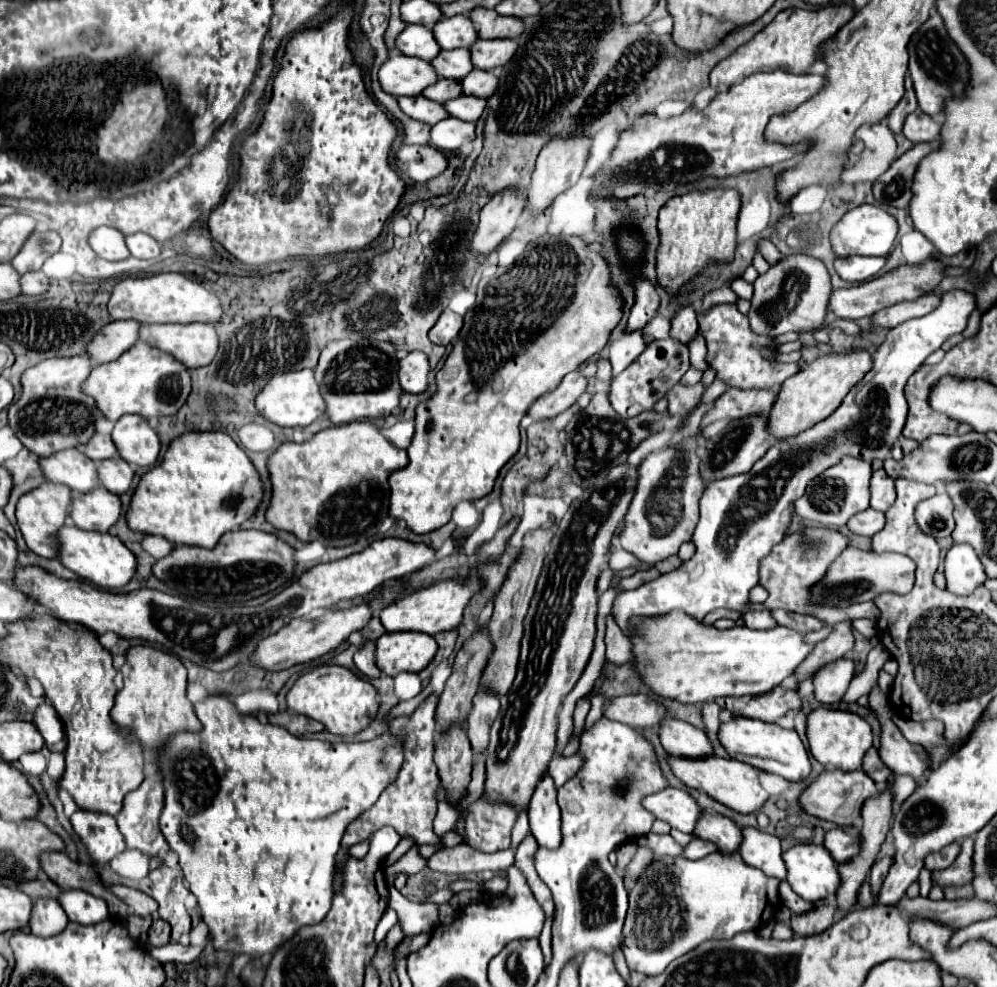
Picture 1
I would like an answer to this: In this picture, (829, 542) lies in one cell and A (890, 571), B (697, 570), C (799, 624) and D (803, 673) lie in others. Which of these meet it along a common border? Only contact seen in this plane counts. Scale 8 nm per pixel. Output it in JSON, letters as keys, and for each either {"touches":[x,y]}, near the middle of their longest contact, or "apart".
{"A":{"touches":[823,578]},"B":{"touches":[767,554]},"C":{"touches":[801,614]},"D":{"touches":[841,620]}}

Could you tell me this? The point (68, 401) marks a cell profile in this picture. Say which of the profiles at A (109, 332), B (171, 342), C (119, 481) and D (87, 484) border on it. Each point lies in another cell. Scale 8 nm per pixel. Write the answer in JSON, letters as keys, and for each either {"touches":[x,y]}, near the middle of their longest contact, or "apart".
{"A":{"touches":[89,358]},"B":"apart","C":"apart","D":{"touches":[57,452]}}

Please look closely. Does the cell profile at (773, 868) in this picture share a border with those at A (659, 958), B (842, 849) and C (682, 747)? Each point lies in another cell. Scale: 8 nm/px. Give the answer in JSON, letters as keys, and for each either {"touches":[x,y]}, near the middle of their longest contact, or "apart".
{"A":{"touches":[757,868]},"B":"apart","C":"apart"}

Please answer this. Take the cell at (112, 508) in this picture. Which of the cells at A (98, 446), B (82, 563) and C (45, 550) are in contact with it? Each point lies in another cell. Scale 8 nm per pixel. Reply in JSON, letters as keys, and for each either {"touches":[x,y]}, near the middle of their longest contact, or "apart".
{"A":"apart","B":{"touches":[87,530]},"C":{"touches":[69,507]}}

